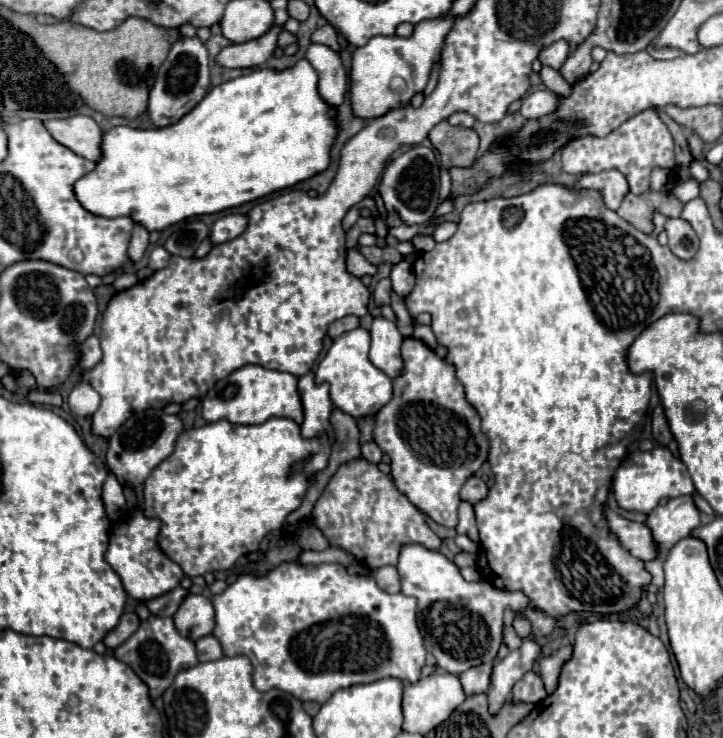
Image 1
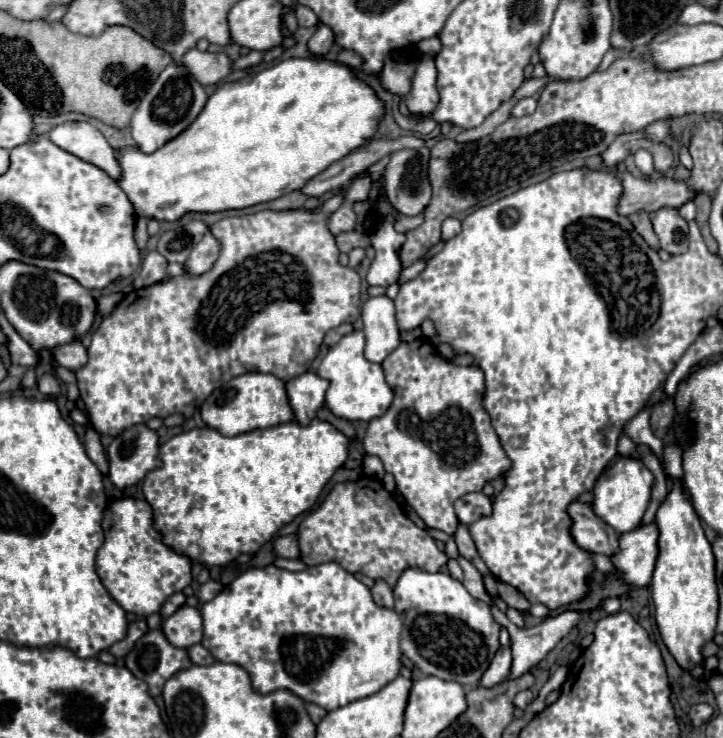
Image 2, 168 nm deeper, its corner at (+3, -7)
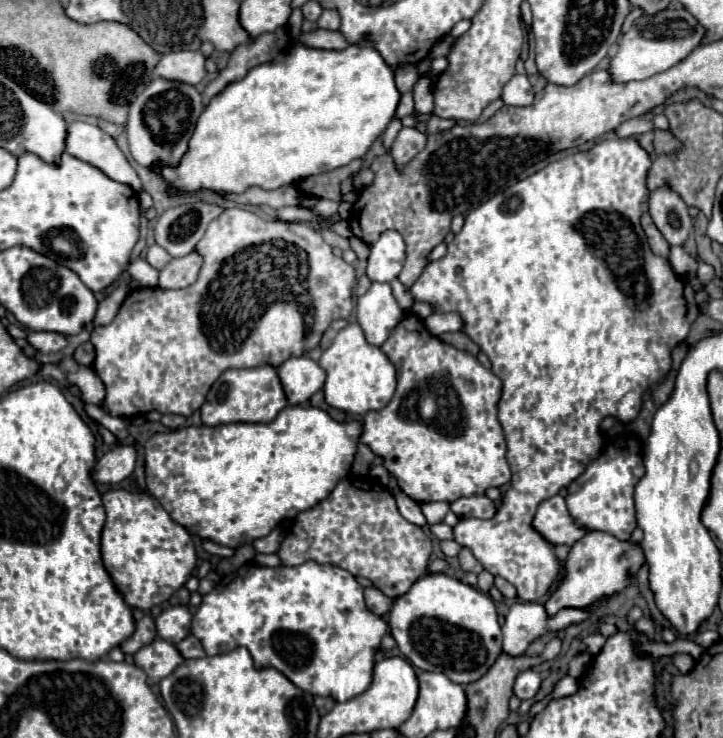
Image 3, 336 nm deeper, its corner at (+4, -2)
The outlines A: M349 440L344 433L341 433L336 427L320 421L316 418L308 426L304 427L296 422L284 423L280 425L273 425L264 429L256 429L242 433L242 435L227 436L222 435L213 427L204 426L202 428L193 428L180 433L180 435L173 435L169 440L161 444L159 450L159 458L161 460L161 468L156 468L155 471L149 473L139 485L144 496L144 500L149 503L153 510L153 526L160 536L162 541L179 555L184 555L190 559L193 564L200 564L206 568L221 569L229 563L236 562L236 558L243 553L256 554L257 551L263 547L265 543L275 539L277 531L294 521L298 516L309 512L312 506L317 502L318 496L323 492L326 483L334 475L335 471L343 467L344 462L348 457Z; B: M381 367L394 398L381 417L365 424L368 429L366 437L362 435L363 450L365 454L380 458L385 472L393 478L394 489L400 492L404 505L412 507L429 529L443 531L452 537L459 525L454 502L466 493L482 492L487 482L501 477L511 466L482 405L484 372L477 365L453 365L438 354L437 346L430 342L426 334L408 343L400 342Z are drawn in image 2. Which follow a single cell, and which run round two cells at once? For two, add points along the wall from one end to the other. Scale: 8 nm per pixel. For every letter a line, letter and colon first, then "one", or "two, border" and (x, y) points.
A: one
B: one

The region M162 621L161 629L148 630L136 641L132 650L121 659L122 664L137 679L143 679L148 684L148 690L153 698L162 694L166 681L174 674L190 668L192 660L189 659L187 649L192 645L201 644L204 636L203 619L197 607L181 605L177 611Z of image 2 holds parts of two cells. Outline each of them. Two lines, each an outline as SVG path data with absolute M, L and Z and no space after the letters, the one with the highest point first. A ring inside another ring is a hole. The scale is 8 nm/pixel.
M181 605L162 621L161 630L172 646L187 650L192 645L201 644L204 629L199 608Z
M160 628L142 635L121 662L137 679L148 684L153 698L162 694L168 679L192 665L187 650L172 646Z

